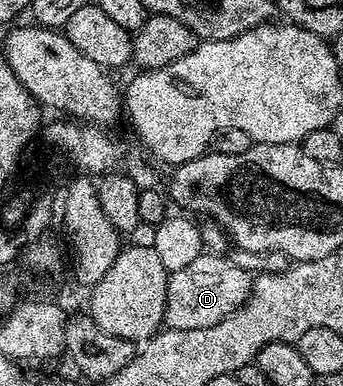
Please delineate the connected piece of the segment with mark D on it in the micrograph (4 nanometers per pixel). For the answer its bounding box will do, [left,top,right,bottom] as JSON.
[165,254,254,330]

